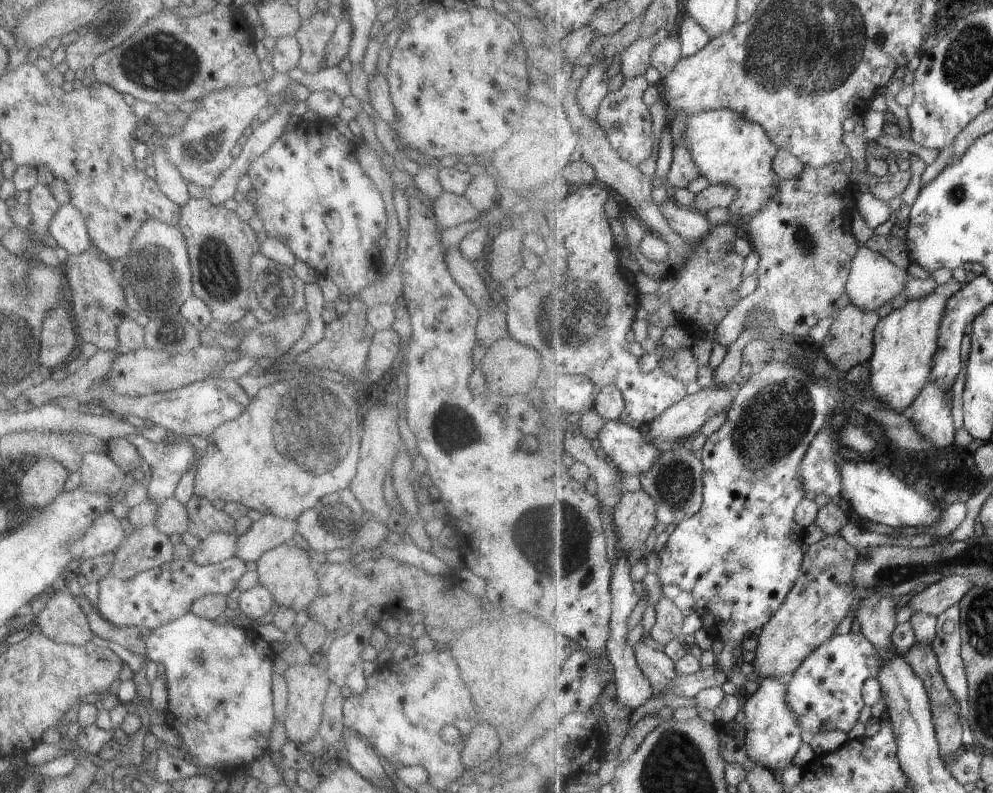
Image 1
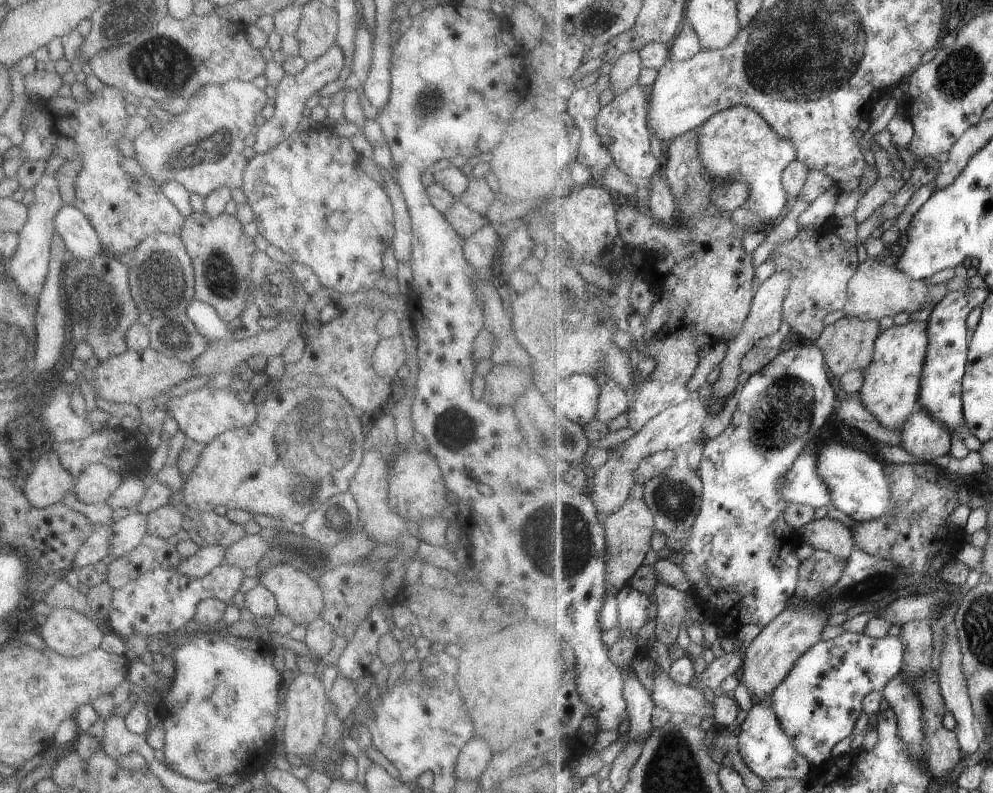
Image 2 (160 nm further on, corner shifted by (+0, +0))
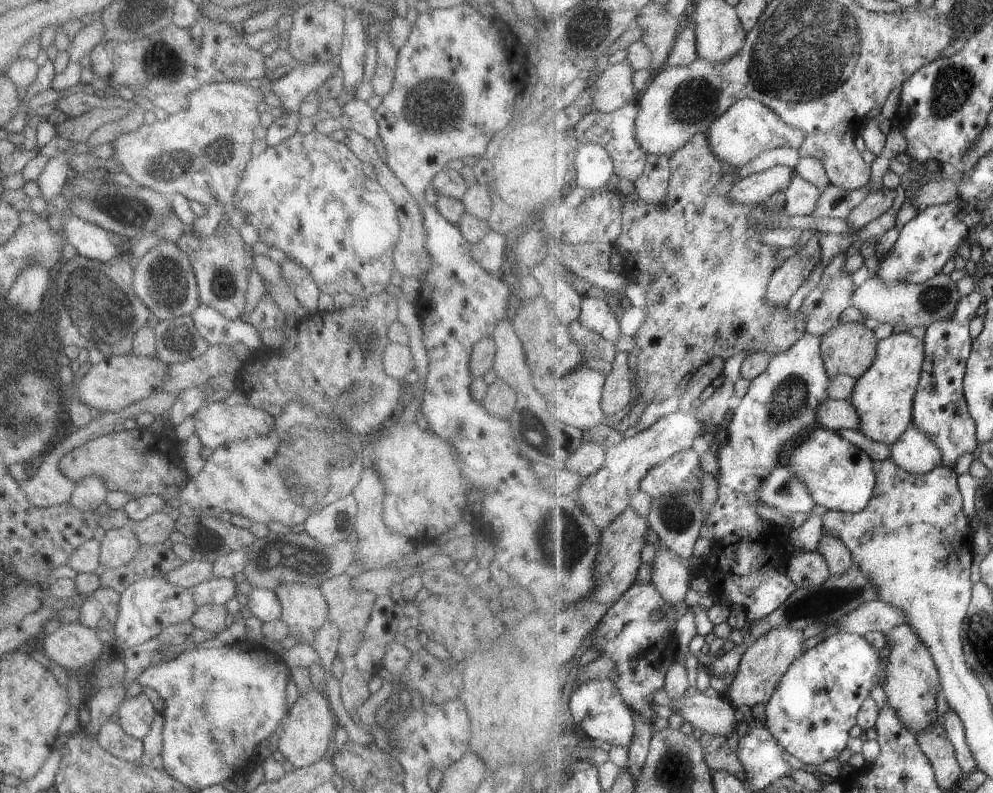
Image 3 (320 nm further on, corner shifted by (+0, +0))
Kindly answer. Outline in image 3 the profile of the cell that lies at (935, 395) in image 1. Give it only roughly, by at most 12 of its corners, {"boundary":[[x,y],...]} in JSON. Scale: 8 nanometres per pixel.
{"boundary":[[912,425],[891,459],[921,476],[943,465],[931,436]]}

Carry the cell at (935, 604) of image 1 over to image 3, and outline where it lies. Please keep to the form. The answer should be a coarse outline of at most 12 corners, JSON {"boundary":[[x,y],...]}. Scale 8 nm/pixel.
{"boundary":[[877,599],[843,616],[841,634],[887,635],[903,610]]}

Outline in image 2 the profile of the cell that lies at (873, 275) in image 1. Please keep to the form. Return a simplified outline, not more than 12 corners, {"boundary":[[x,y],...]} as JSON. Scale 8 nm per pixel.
{"boundary":[[867,258],[848,284],[864,321],[935,308],[947,282],[911,278]]}

